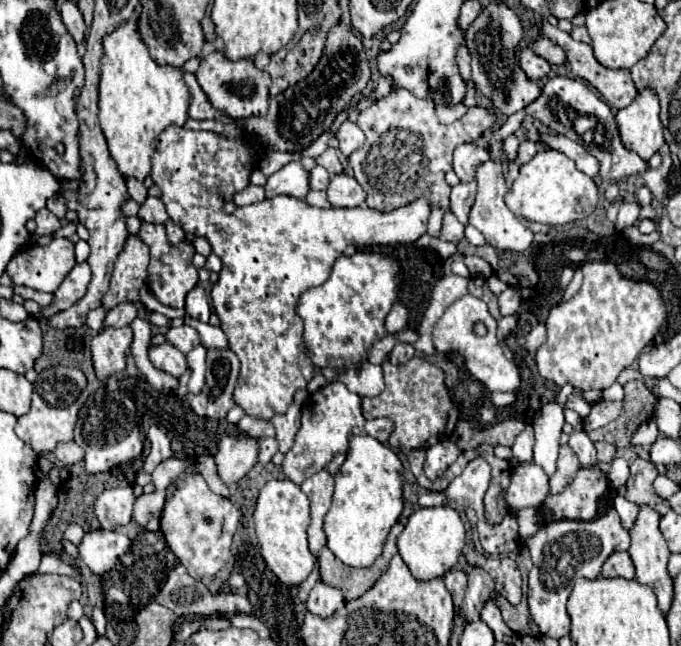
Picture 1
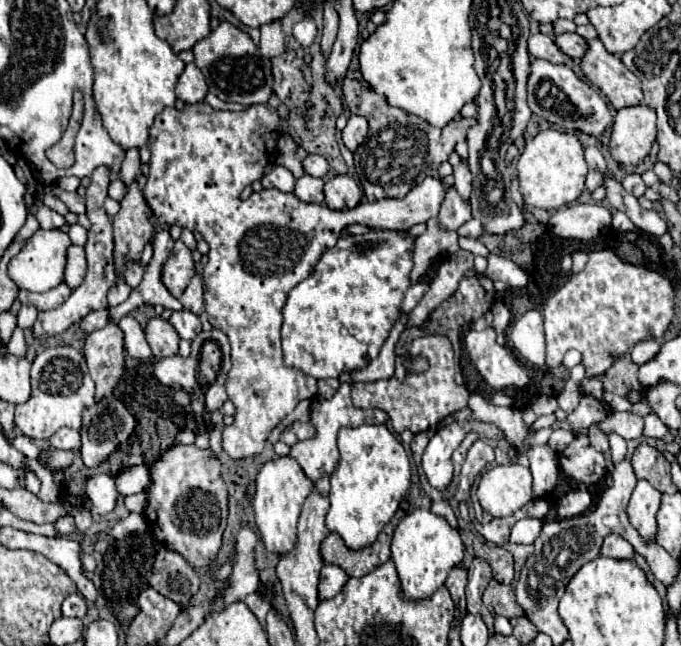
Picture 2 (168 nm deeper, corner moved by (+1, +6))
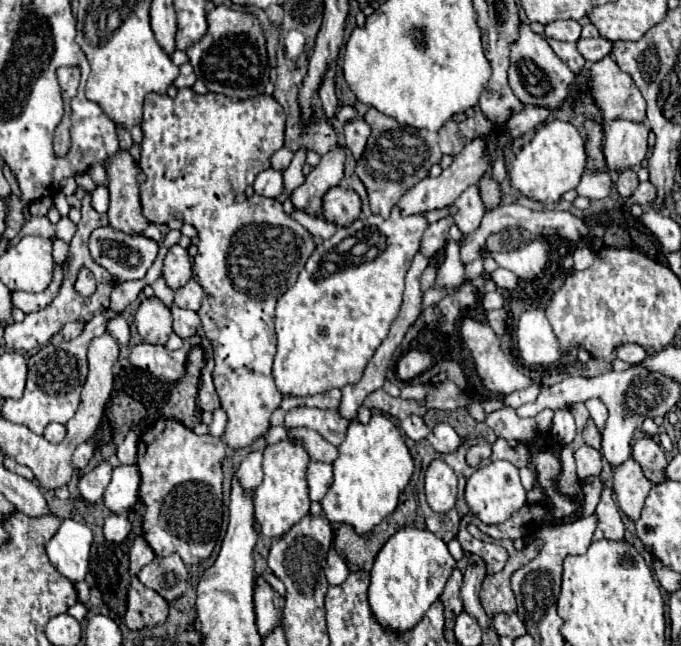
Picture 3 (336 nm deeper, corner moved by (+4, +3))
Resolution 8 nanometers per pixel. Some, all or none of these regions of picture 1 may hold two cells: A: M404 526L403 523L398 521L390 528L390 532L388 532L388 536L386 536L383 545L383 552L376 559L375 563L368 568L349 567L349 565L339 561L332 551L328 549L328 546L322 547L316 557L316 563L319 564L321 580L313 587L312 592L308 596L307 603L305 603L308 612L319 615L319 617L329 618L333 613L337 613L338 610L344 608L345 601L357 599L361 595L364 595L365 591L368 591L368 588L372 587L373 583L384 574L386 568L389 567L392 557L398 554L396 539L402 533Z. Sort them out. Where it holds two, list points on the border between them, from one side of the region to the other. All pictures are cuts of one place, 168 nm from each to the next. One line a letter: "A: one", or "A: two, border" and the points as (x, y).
A: two, border (321, 580), (336, 586), (345, 600)

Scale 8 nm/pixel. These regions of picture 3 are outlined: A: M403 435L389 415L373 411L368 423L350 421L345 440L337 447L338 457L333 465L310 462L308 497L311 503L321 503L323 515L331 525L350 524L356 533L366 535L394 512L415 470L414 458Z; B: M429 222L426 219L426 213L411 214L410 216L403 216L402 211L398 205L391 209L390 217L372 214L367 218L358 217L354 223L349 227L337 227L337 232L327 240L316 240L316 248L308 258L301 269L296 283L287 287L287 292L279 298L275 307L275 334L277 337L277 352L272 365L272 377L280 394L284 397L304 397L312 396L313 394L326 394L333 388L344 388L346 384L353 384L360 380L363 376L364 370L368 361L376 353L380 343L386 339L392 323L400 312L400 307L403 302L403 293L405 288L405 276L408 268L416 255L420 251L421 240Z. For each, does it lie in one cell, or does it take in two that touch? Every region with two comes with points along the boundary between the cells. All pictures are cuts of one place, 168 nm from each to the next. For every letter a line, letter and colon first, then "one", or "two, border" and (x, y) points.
A: two, border (333, 465), (331, 484), (321, 499), (321, 503)
B: one

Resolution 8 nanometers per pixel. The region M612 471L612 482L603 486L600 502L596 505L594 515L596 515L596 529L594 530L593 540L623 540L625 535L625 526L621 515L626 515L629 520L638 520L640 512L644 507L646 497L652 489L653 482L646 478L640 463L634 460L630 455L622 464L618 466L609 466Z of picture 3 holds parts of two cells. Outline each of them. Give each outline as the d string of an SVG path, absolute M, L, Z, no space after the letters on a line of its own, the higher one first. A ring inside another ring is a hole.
M630 455L622 464L609 466L612 482L609 481L620 511L629 520L638 520L653 482L646 478L640 463Z
M610 484L603 486L600 502L596 505L594 512L596 515L596 529L594 530L593 540L623 540L625 535L625 526L622 522L622 513L620 511L617 499L613 495L613 489Z

